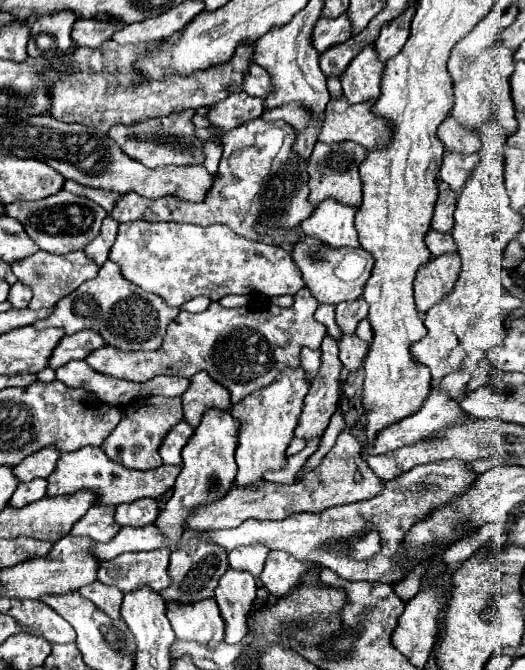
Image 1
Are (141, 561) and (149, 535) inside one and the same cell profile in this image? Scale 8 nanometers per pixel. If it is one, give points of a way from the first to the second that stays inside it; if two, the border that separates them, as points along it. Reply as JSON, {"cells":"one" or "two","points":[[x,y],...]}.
{"cells":"two","points":[[101,561],[113,560],[114,558],[116,558],[116,556],[119,556],[123,553],[143,552],[157,550],[158,548],[165,547]]}

